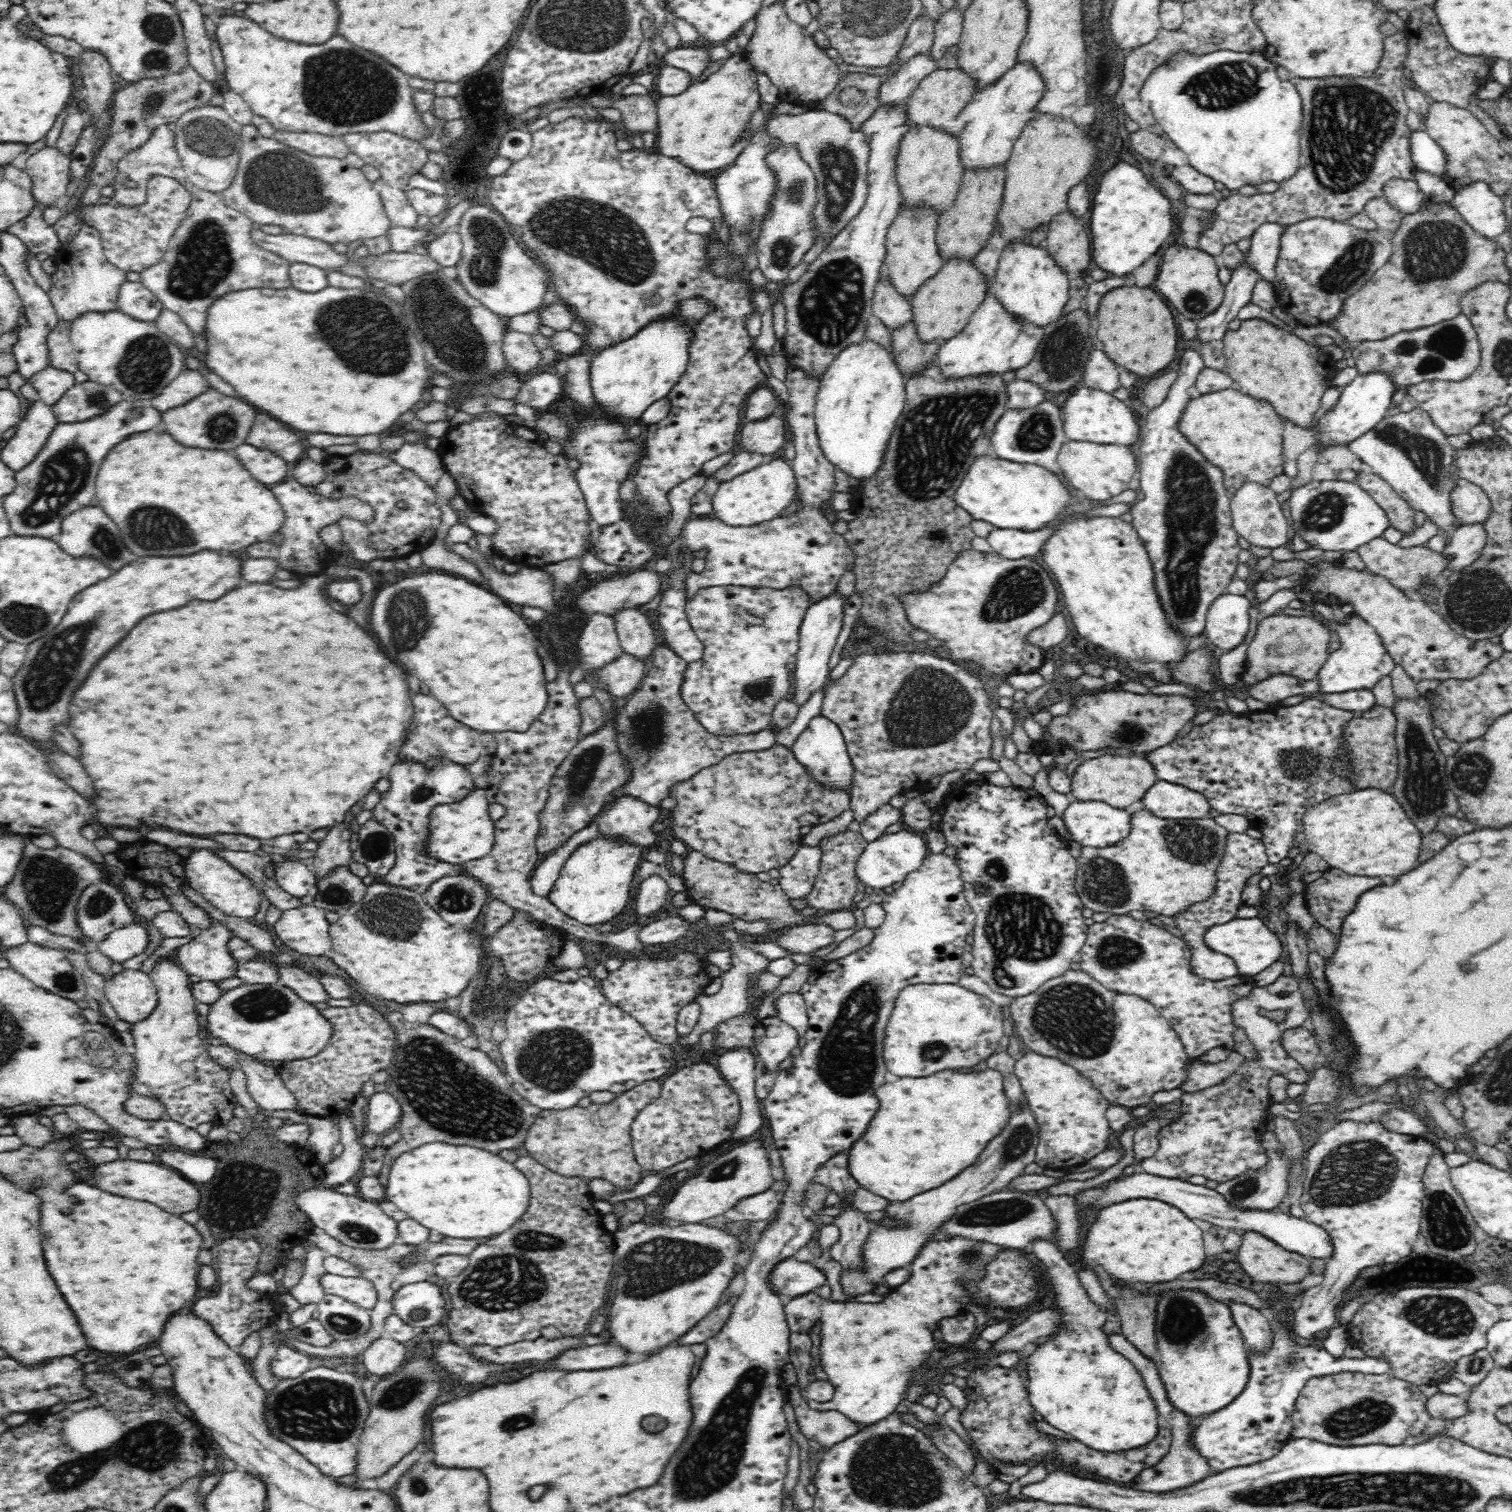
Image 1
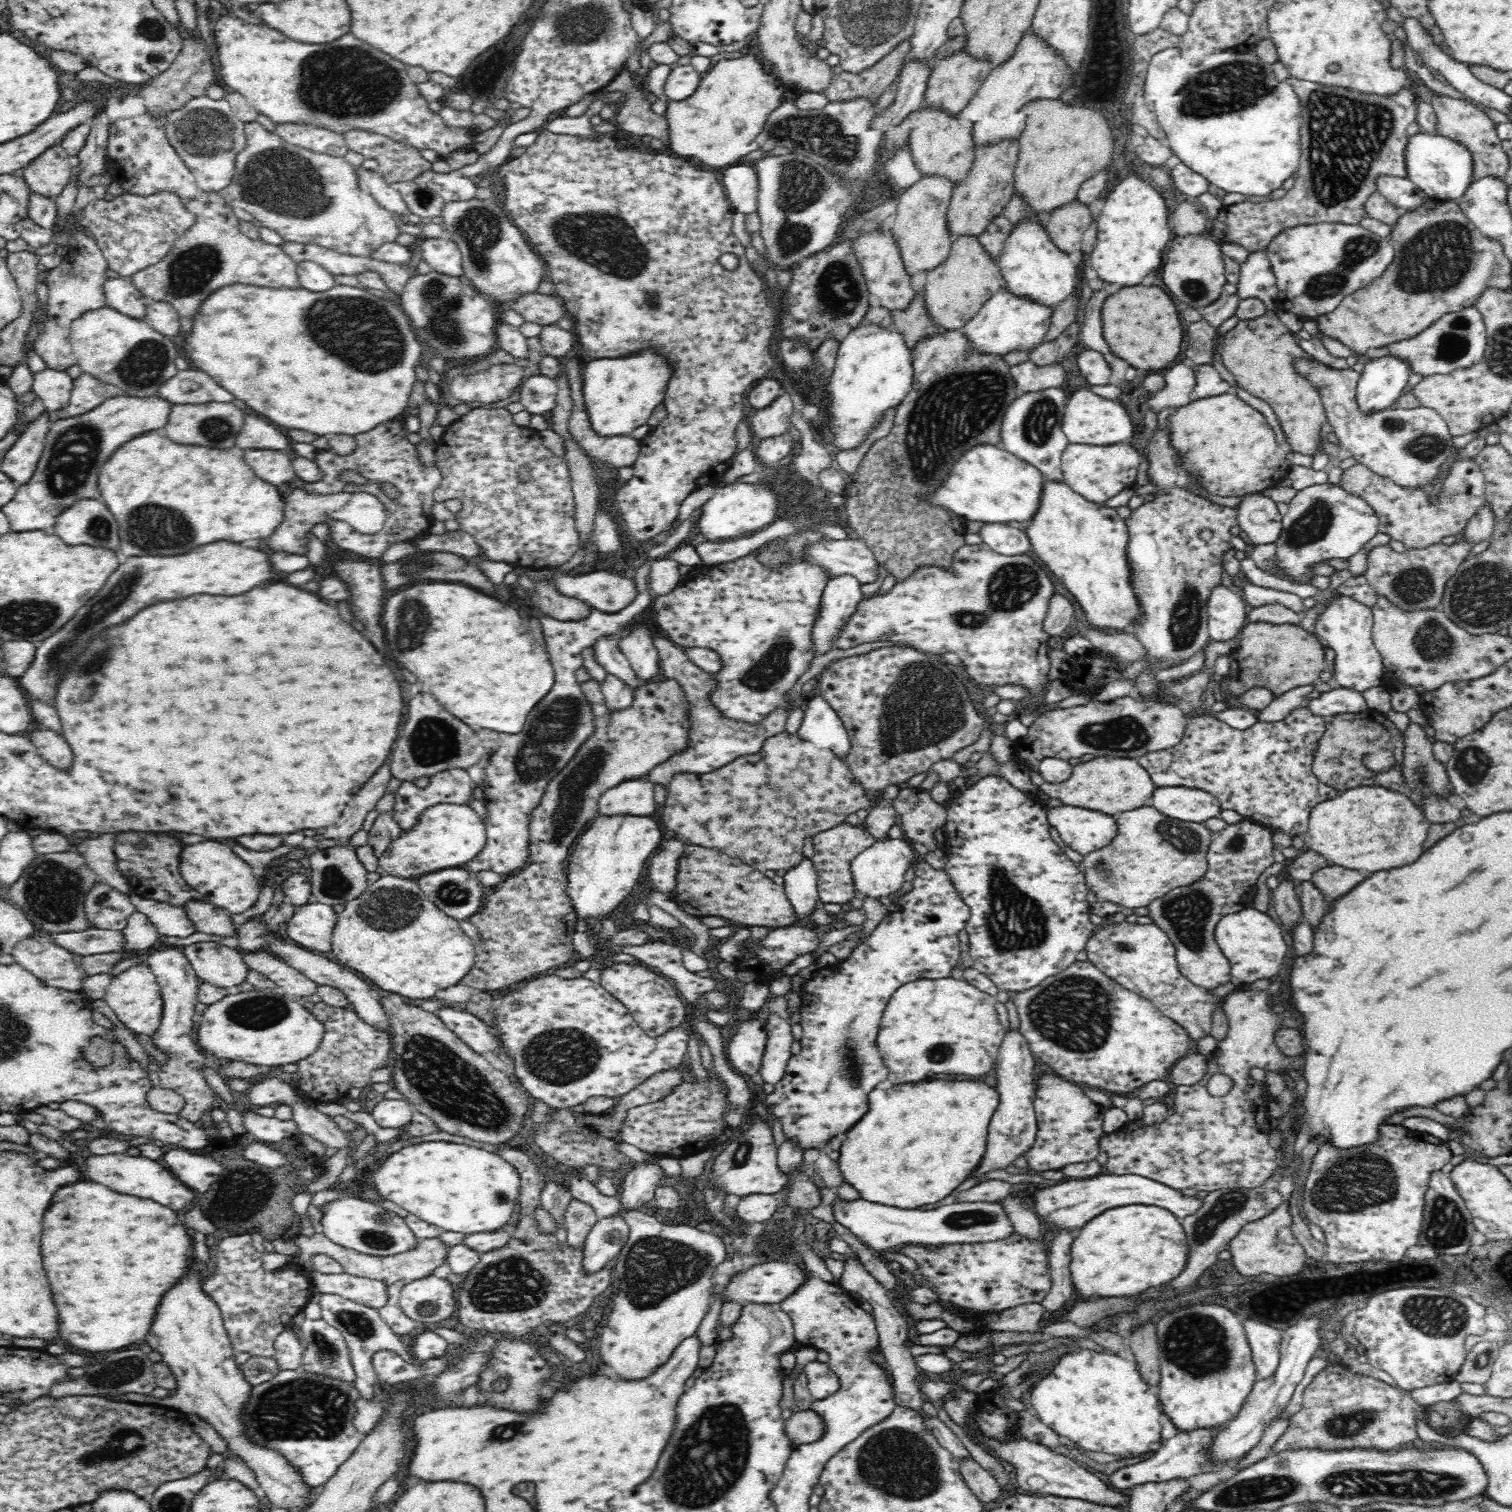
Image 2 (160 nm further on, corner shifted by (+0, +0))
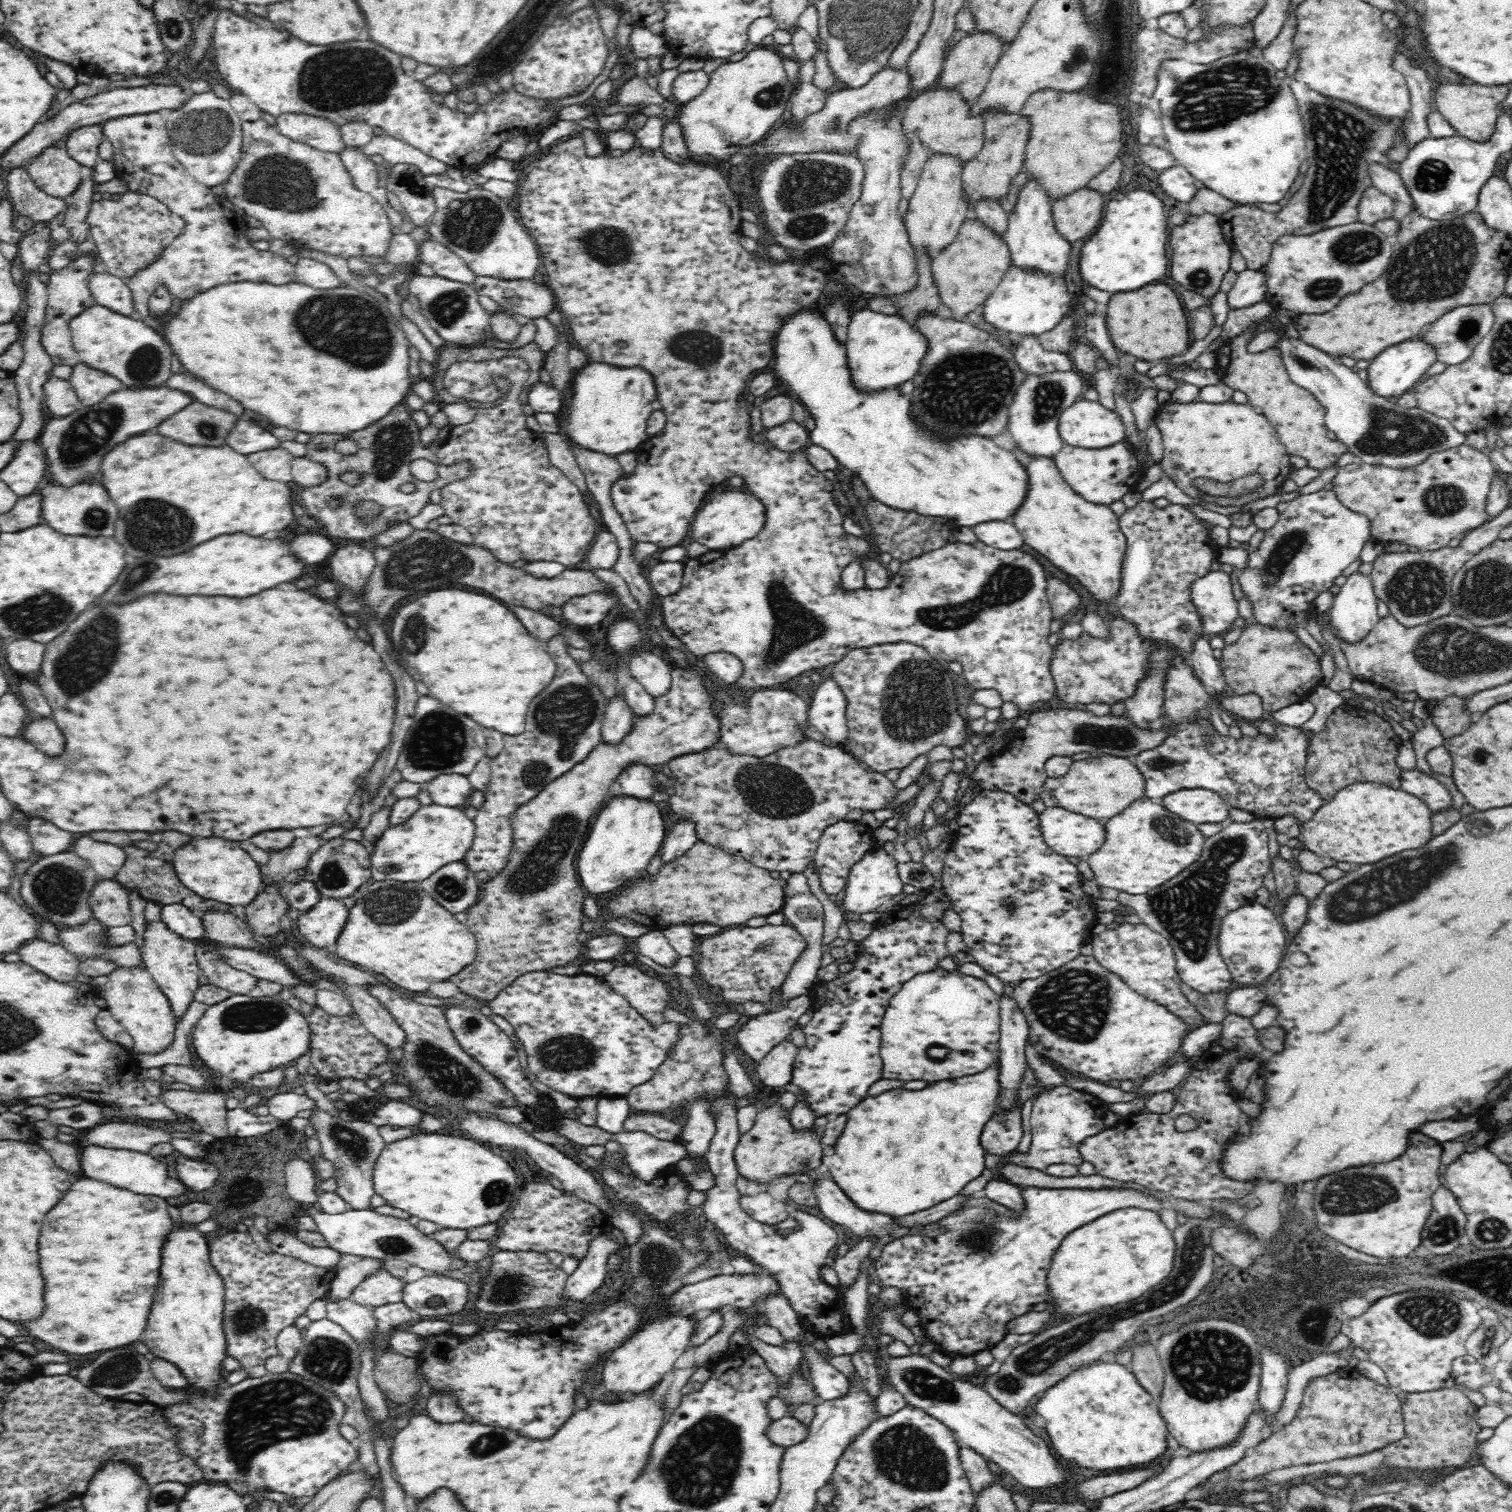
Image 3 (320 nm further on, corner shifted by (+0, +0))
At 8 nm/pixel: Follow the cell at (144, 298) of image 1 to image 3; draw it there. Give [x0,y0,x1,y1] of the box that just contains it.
[90,271,139,318]

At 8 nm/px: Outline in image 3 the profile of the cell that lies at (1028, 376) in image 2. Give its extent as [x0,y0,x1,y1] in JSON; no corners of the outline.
[1014,336,1073,376]

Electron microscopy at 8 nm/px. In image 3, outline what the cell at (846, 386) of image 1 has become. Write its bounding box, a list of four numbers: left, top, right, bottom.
[844,309,928,396]

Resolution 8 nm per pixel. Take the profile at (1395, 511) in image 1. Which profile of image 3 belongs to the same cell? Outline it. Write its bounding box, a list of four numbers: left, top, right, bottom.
[1333,444,1495,551]

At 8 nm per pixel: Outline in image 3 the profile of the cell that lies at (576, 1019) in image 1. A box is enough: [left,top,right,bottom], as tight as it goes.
[487,970,682,1101]

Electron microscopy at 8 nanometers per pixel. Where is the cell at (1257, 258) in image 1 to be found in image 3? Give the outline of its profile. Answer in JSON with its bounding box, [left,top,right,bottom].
[1227,269,1268,308]

